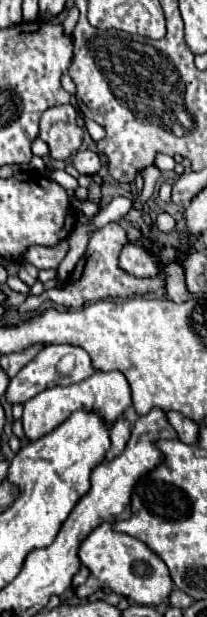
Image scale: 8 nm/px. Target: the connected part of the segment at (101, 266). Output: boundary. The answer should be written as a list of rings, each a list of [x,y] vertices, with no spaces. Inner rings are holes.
[[[111,222],[111,224],[107,224],[107,226],[99,228],[99,230],[93,230],[91,238],[89,238],[87,252],[83,254],[85,260],[79,260],[73,274],[65,282],[65,286],[47,290],[37,296],[29,295],[19,307],[20,312],[30,312],[38,309],[47,297],[51,298],[55,304],[65,306],[65,308],[81,308],[87,302],[97,302],[97,300],[105,300],[105,298],[131,298],[131,296],[141,296],[141,294],[147,294],[147,292],[163,290],[165,288],[163,276],[139,280],[139,278],[135,278],[131,274],[125,274],[123,270],[117,268],[119,252],[127,242],[129,242],[127,234],[117,222]]]

